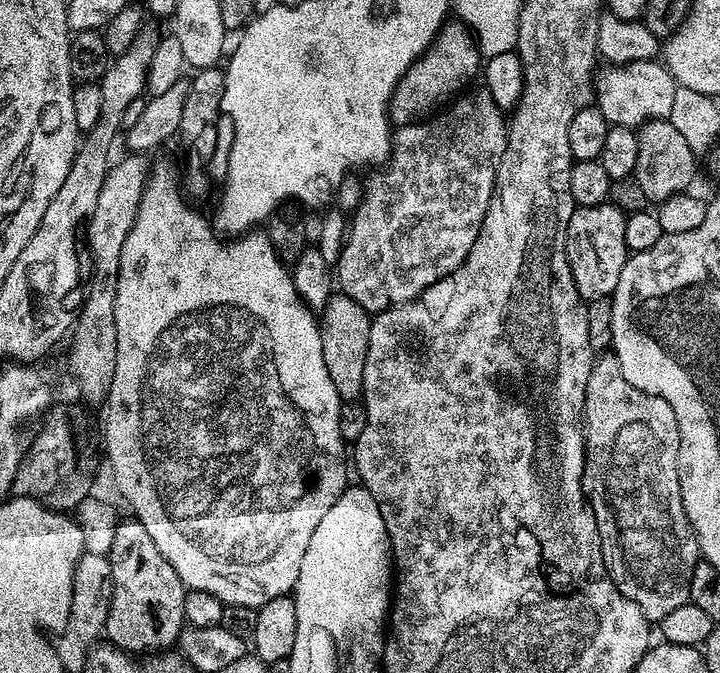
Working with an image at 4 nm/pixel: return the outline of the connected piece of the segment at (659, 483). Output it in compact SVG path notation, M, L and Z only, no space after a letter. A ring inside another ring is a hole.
M600 354L595 357L586 382L584 438L584 482L590 493L592 513L598 522L608 579L630 598L630 602L643 610L648 621L659 622L666 618L666 614L678 610L678 606L689 603L690 578L694 578L694 566L702 558L686 506L682 506L682 486L678 482L678 418L674 418L674 410L670 410L670 402L646 394L626 382L615 354Z

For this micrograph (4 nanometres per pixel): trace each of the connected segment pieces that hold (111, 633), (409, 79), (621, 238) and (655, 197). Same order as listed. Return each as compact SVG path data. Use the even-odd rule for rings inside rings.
M135 518L127 519L117 523L114 546L110 546L107 554L112 564L112 597L104 636L107 643L129 654L156 654L171 649L179 641L186 624L186 589L174 566L170 566L170 562L162 558L162 550L154 546L154 538L146 534L146 526Z
M459 18L449 19L440 27L432 45L412 63L410 70L406 70L406 74L398 82L390 105L391 123L403 126L419 124L420 121L429 119L453 98L459 97L469 87L467 84L475 76L477 79L481 72L482 57L472 30Z
M605 202L589 208L577 207L570 218L566 254L574 278L574 286L585 302L611 297L618 286L618 274L628 261L629 251L626 246L626 213L611 202Z
M652 119L643 122L636 132L638 138L638 162L632 178L638 182L649 203L659 204L672 196L685 193L695 174L697 153L686 138L668 119Z

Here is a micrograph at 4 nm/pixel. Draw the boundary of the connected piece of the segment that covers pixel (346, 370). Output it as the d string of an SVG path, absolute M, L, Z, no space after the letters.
M333 294L323 312L319 313L318 323L322 338L322 362L326 362L326 371L330 374L330 382L334 382L334 390L338 390L341 401L359 401L364 395L362 376L366 374L372 316L362 306L358 306L354 298Z

